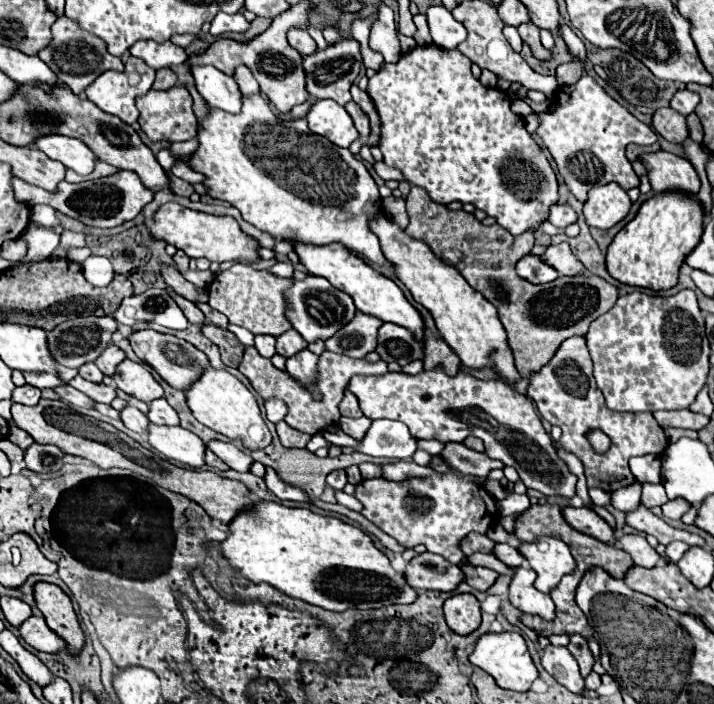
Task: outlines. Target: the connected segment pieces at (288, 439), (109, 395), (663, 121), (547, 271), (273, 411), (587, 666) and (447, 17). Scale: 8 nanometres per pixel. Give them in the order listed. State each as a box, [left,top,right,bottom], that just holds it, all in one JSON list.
[[276,422,310,448],[70,376,116,404],[652,108,688,144],[516,254,558,284],[266,398,288,422],[568,634,594,678],[428,6,466,50]]

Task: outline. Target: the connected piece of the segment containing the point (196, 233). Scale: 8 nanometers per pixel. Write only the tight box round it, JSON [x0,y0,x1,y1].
[148,202,260,262]

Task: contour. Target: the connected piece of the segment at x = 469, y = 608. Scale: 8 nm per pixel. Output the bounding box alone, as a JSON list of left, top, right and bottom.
[444,594,480,634]

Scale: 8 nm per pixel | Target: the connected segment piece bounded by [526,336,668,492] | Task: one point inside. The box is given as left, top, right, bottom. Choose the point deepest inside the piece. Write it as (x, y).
(564, 390)

